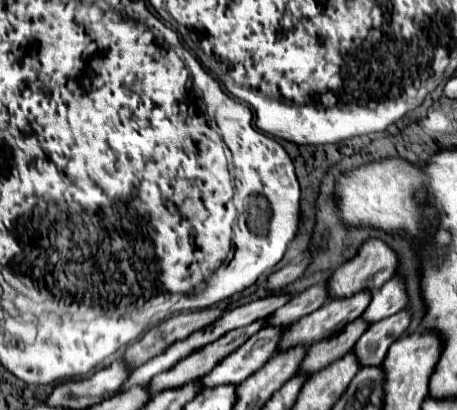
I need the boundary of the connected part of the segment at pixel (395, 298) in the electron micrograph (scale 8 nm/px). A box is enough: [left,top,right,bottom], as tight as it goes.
[361,278,407,324]

